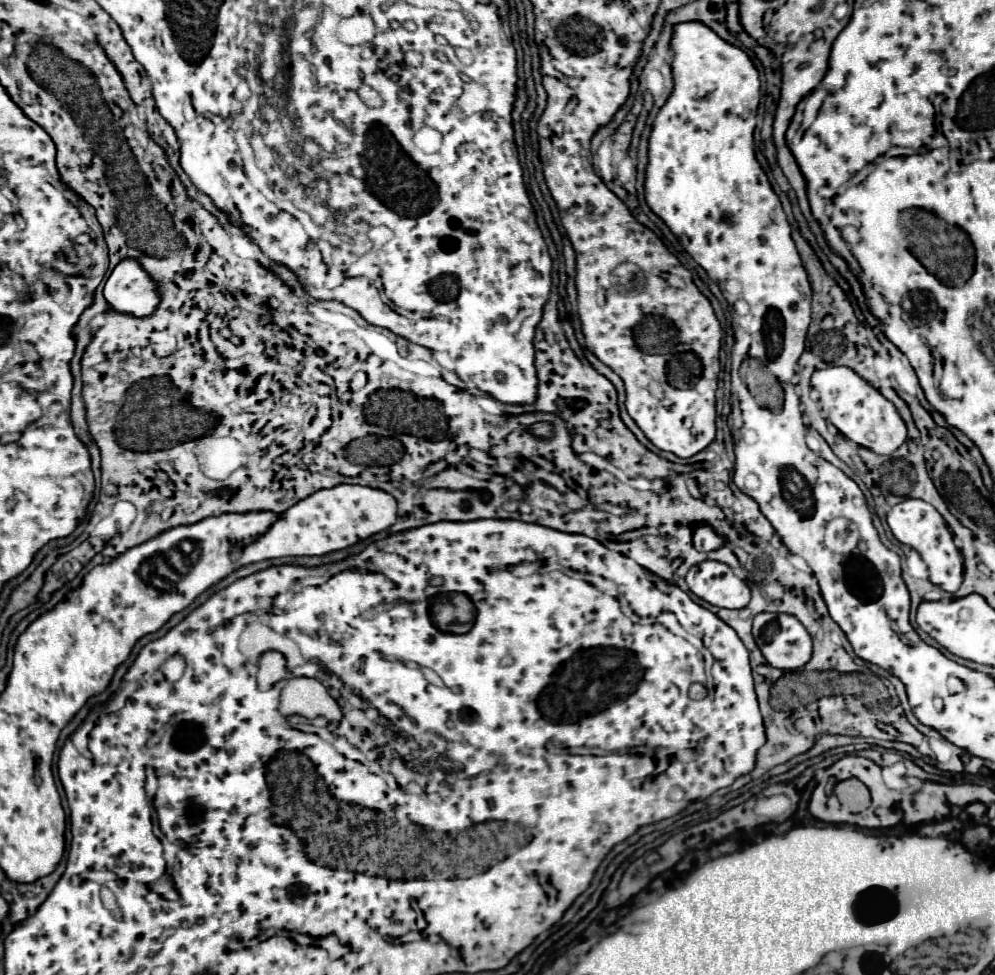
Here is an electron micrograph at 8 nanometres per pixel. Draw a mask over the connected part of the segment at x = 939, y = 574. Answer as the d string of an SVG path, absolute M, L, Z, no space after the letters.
M905 499L891 509L889 527L891 527L893 535L897 535L897 539L903 545L909 545L909 547L917 549L921 559L927 563L929 577L935 585L939 585L941 589L945 589L949 593L955 593L959 589L959 585L963 581L961 553L953 545L953 535L949 533L943 517L939 515L939 511L933 505L929 505L921 499Z

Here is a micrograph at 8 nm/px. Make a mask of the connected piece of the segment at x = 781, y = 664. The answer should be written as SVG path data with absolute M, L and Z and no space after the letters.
M759 613L753 619L753 637L769 665L777 669L799 669L811 659L811 635L793 615L787 613Z

